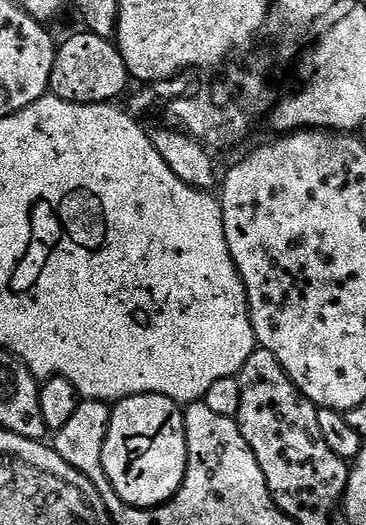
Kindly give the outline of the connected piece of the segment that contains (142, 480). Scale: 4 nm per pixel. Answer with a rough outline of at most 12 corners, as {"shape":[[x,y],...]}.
{"shape":[[166,395],[112,405],[102,467],[136,509],[186,475],[184,409]]}

